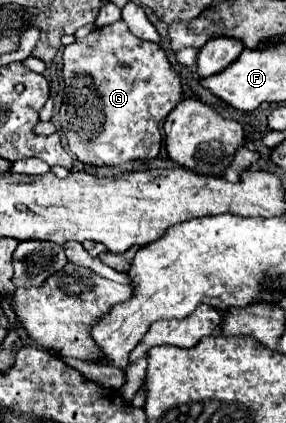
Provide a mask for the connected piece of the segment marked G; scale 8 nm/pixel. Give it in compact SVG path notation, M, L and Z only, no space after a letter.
M120 20L120 22L110 24L110 26L92 30L86 38L80 38L80 40L72 42L70 46L64 48L64 56L62 56L62 58L64 58L64 68L62 68L62 72L64 72L64 84L66 84L66 88L64 88L64 102L62 102L60 112L58 112L58 124L60 124L60 130L64 132L64 136L68 138L70 152L72 152L78 160L82 160L82 162L86 162L86 164L90 164L90 166L120 166L120 164L124 164L124 162L128 162L128 160L134 160L134 158L142 158L142 160L152 160L152 158L156 158L158 152L160 152L160 148L162 148L162 132L160 132L160 126L162 126L164 118L170 114L170 110L172 110L172 108L180 102L180 98L182 98L182 76L172 68L172 64L170 64L166 52L164 52L158 44L152 44L152 42L146 42L146 40L136 38L136 36L128 30L126 22Z

